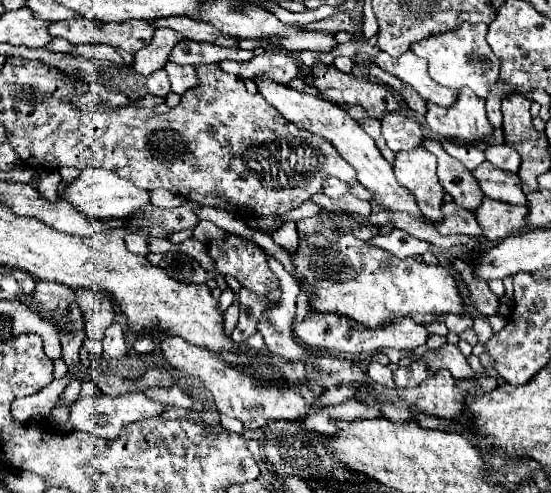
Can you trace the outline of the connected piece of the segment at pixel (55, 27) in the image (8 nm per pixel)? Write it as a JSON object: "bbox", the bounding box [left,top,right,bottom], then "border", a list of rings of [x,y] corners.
{"bbox":[48,18,154,52],"border":[[[76,18],[76,20],[64,20],[54,22],[48,32],[56,38],[66,38],[72,44],[101,43],[122,48],[126,52],[136,52],[144,48],[154,28],[146,22],[88,22],[88,18]]]}

